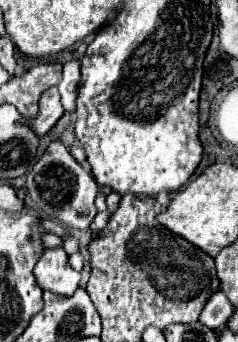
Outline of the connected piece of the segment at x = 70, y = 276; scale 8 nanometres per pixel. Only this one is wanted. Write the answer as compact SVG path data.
M63 247L45 249L35 263L33 275L41 289L53 291L57 295L73 295L79 287L79 273L69 265Z

